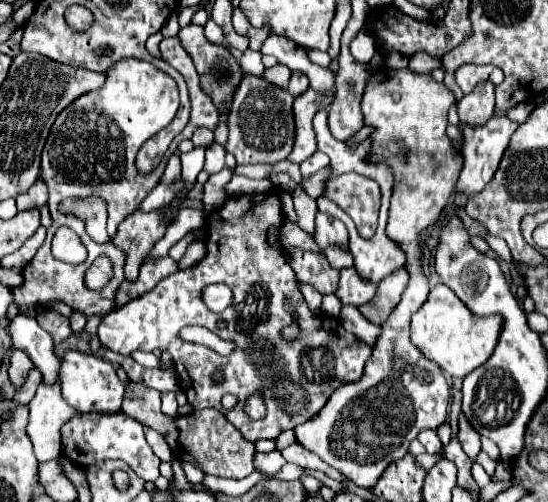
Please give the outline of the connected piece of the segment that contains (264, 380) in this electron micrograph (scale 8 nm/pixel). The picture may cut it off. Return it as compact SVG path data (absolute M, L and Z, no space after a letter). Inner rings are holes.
M262 192L230 196L220 210L208 216L204 240L206 256L196 266L176 270L154 290L112 310L98 326L102 346L108 346L116 354L130 356L134 350L170 352L180 376L180 388L192 408L212 406L220 410L224 394L234 394L238 400L244 400L252 390L264 388L268 408L264 420L248 420L244 410L242 414L232 414L242 404L224 410L224 416L228 416L248 442L278 438L282 430L310 420L338 386L356 382L362 376L364 362L372 354L370 346L348 342L346 330L338 320L316 316L308 310L280 242L282 226L284 212L280 194ZM216 282L230 286L234 292L234 302L220 314L210 312L202 302L202 288ZM286 302L296 312L296 322L302 328L298 344L282 344L280 338L280 330L294 322L294 316L284 308ZM218 320L226 322L226 328L222 330L224 338L238 344L238 350L230 356L220 356L208 346L180 338L184 326L206 326L220 336L220 330L216 328ZM256 358L260 370L256 370ZM214 372L222 372L224 378L216 382L212 378Z

